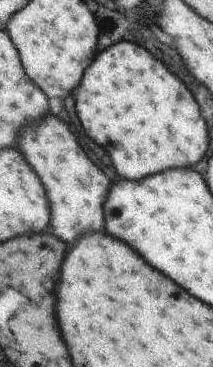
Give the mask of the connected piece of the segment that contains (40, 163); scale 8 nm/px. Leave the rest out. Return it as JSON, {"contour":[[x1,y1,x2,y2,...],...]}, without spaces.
{"contour":[[49,113,40,121,24,127,16,148,45,187,51,213,49,232,64,240,69,247,85,233,105,232,103,203,113,182,85,156,67,123]]}

